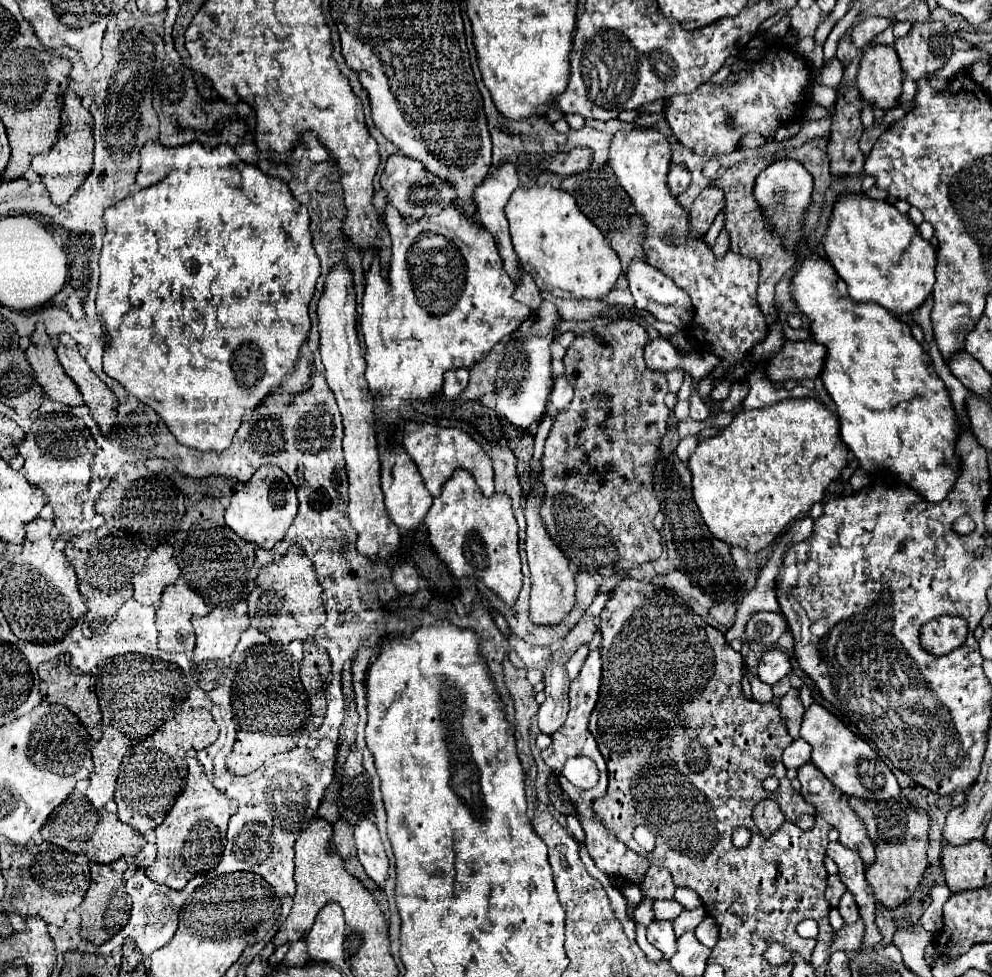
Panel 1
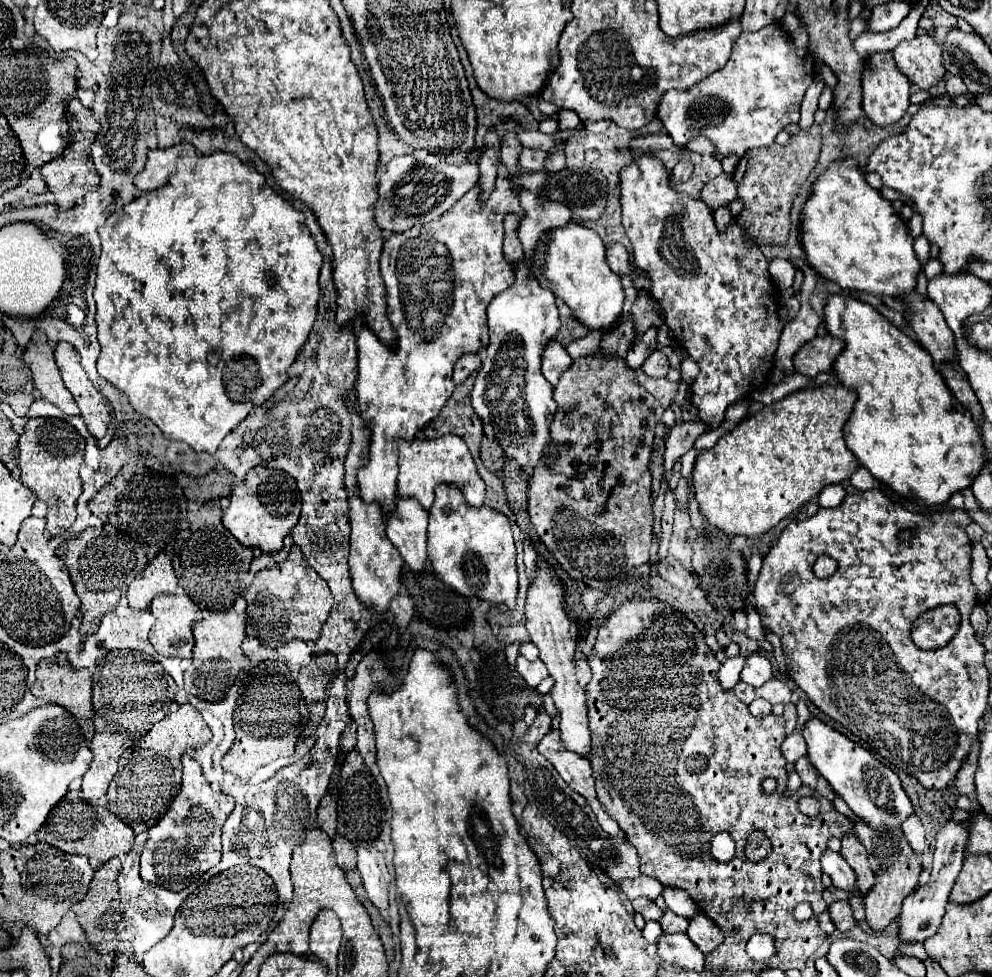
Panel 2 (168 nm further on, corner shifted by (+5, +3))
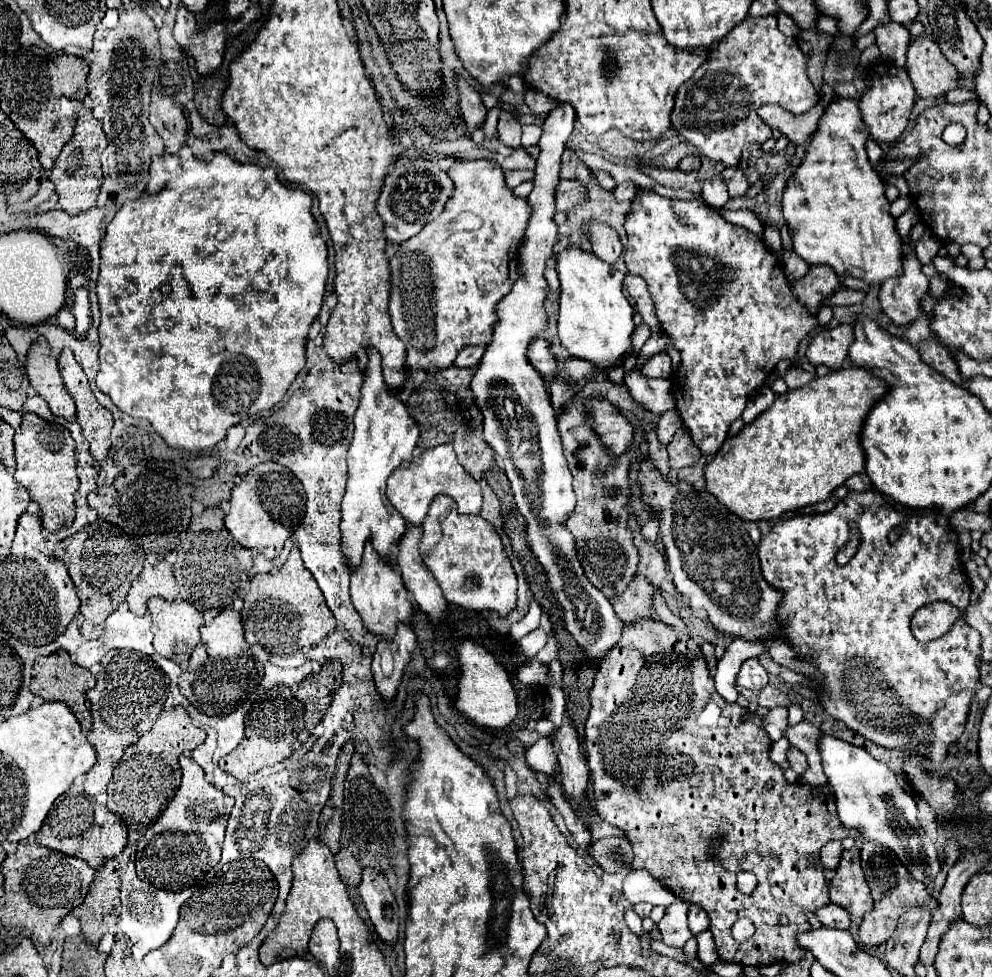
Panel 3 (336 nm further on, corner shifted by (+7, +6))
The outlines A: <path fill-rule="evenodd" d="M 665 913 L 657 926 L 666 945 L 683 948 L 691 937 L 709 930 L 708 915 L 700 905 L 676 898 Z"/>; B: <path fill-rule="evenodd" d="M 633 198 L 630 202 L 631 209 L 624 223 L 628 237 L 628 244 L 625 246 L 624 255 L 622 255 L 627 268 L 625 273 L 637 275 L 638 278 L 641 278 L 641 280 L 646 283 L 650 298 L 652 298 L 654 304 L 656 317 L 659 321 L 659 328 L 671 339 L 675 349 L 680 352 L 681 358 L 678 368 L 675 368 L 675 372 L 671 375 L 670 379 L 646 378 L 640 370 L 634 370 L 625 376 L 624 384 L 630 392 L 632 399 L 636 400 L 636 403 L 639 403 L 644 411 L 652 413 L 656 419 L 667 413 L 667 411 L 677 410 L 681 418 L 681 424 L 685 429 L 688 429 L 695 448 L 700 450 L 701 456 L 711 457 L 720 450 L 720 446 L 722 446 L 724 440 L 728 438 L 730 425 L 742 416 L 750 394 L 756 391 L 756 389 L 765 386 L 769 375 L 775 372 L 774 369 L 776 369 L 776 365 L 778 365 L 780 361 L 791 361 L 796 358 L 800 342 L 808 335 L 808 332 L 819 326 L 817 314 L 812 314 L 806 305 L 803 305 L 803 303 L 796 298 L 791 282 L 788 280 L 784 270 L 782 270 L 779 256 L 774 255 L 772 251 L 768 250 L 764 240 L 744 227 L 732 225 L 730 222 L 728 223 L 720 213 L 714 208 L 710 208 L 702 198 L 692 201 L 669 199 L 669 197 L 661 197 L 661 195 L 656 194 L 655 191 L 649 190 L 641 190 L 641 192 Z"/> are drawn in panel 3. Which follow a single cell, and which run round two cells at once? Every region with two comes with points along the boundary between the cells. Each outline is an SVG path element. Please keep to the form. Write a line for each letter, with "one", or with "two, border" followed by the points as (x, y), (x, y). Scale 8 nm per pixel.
A: two, border (690, 903), (686, 913), (686, 923), (693, 935)
B: two, border (670, 379), (673, 394), (676, 409)

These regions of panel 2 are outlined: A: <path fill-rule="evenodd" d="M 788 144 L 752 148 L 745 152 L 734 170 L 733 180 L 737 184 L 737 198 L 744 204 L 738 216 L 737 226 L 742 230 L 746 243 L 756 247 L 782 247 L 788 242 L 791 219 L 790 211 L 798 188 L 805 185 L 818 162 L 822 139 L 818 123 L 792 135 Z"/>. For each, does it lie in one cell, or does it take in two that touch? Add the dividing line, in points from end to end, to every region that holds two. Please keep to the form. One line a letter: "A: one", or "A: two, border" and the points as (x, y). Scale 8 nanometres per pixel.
A: one

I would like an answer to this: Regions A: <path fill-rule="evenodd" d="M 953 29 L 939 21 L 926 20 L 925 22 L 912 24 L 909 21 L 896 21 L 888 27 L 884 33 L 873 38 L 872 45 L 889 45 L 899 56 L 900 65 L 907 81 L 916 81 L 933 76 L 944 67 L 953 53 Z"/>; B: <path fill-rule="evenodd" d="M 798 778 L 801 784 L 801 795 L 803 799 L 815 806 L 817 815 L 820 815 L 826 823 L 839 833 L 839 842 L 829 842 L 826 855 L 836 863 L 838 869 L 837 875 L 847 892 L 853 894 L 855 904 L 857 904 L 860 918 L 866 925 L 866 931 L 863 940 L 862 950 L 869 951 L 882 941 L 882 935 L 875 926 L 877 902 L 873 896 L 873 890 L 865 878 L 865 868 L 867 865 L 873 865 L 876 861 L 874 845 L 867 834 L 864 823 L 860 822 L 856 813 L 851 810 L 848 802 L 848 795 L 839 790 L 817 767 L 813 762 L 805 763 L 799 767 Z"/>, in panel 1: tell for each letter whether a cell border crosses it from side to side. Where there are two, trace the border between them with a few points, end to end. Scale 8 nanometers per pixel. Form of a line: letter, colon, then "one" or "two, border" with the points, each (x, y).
A: two, border (912, 24), (910, 31), (906, 35), (897, 38), (893, 42), (894, 45)
B: two, border (839, 842), (848, 849), (851, 849), (865, 867)

